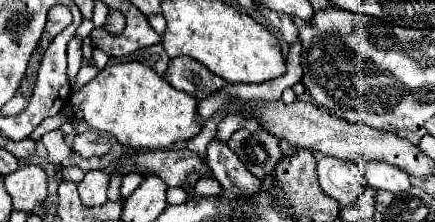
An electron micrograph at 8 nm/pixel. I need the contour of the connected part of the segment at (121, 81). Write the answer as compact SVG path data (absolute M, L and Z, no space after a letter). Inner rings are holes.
M124 62L104 68L82 90L74 90L70 94L70 102L74 108L82 110L82 118L90 128L112 134L120 144L136 150L166 150L170 144L190 140L202 130L202 120L196 114L198 100L170 86L142 62Z

